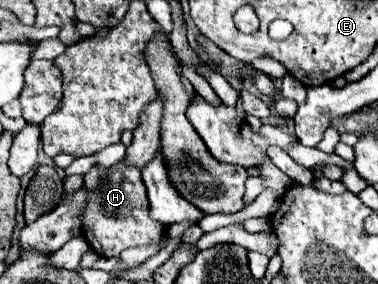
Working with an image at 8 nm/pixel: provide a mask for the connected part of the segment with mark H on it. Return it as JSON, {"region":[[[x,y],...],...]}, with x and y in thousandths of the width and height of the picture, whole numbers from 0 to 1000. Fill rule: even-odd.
{"region":[[[302,577],[286,599],[275,599],[275,585],[249,585],[222,620],[222,655],[238,669],[222,761],[222,838],[265,901],[280,908],[280,894],[317,894],[344,866],[418,852],[439,817],[434,789],[418,789],[392,761],[386,655],[370,627],[370,599],[323,577]]]}

